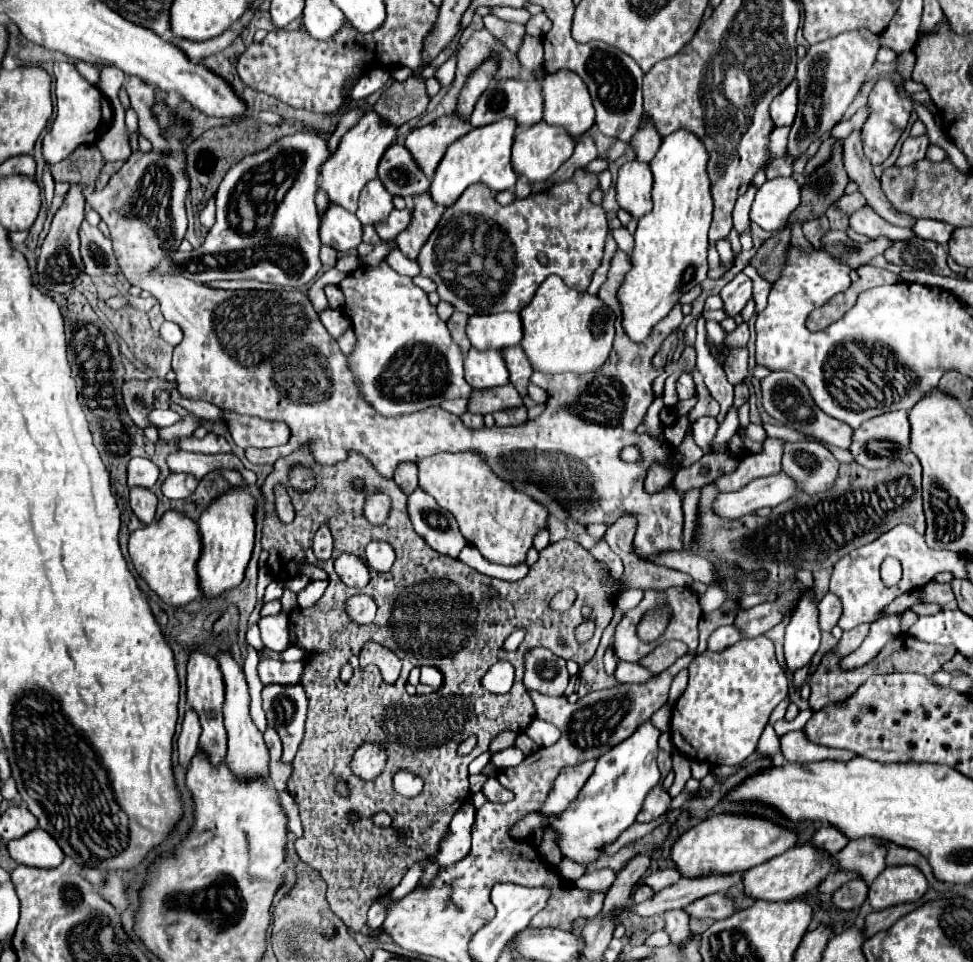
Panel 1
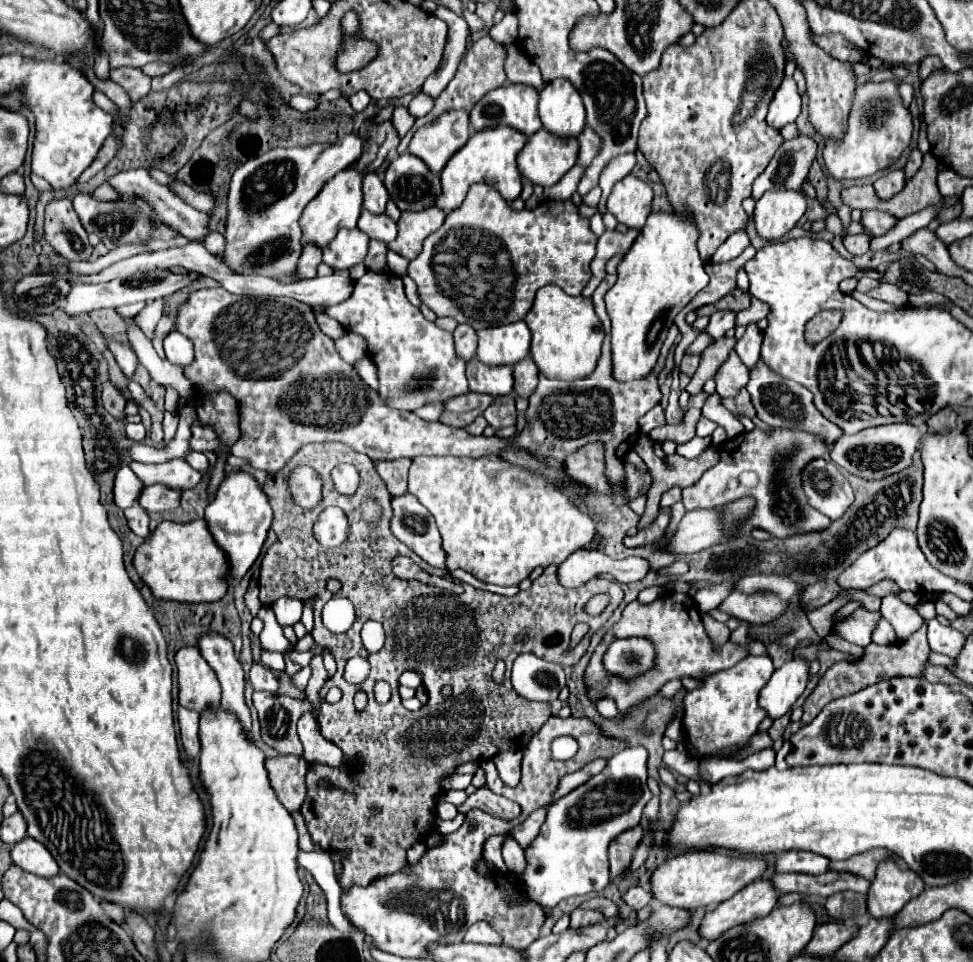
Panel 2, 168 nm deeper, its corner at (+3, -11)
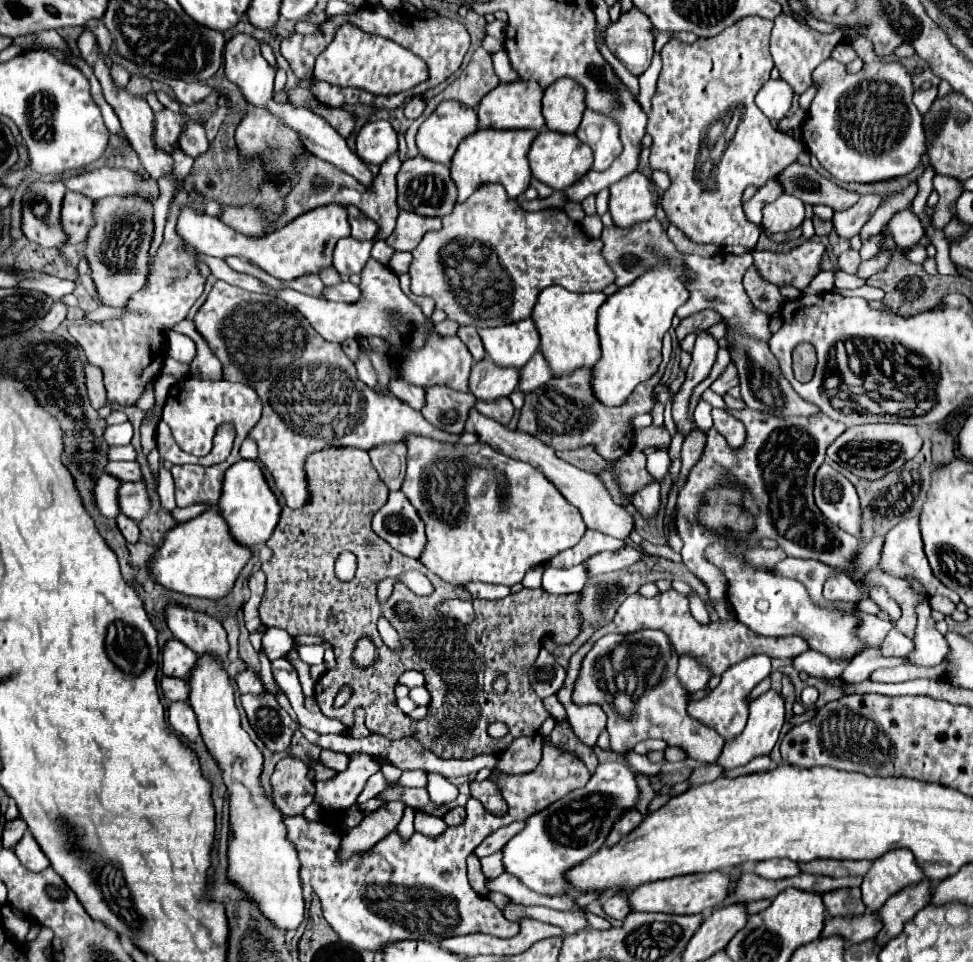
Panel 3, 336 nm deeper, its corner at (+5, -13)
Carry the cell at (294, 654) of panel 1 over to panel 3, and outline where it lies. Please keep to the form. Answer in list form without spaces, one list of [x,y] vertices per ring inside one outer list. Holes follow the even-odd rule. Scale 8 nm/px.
[[[312,644],[312,646],[298,646],[298,656],[306,664],[320,664],[324,656],[324,646],[322,644]]]

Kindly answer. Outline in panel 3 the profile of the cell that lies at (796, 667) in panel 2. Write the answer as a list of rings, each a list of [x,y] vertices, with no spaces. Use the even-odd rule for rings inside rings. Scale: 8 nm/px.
[[[768,690],[768,692],[760,694],[758,698],[754,698],[750,702],[750,716],[748,716],[748,724],[746,724],[744,732],[740,736],[736,736],[736,740],[730,740],[730,742],[724,744],[724,750],[718,758],[718,764],[730,770],[730,768],[748,764],[756,756],[770,754],[774,744],[778,742],[780,730],[784,726],[784,718],[786,718],[786,708],[784,708],[784,696],[780,692]]]

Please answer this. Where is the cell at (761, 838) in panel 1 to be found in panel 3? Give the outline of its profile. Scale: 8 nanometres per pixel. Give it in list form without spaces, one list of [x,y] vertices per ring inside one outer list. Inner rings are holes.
[[[714,870],[704,874],[688,874],[688,876],[676,876],[676,878],[666,878],[658,882],[646,882],[638,886],[628,900],[630,900],[630,906],[638,912],[704,914],[714,910],[714,906],[718,906],[728,896],[728,888],[730,888],[730,876]]]

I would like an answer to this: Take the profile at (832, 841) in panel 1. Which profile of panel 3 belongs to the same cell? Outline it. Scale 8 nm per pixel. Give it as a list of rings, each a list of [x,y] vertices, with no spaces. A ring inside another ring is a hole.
[[[766,860],[766,862],[758,862],[754,872],[762,878],[770,878],[770,880],[780,880],[780,878],[790,878],[790,876],[798,876],[802,874],[800,866],[794,860]]]

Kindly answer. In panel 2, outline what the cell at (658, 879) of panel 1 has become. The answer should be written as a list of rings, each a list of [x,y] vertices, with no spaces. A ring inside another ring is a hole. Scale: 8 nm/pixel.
[[[636,886],[636,888],[630,888],[630,890],[622,896],[622,900],[624,900],[634,912],[638,912],[640,908],[644,908],[646,904],[652,902],[652,894],[650,894],[650,890],[644,890],[644,888]]]

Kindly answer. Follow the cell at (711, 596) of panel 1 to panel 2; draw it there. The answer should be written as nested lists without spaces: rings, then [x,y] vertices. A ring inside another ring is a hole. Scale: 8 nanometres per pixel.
[[[736,590],[720,604],[720,610],[750,624],[770,624],[778,620],[788,610],[788,606],[790,600],[782,600],[774,592],[744,594]]]

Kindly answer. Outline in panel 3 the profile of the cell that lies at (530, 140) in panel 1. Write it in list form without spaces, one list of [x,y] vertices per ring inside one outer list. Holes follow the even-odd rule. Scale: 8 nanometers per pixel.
[[[542,130],[530,146],[528,162],[530,162],[530,170],[532,170],[534,178],[538,178],[540,182],[544,182],[546,186],[550,186],[554,190],[564,190],[570,184],[574,184],[580,176],[584,176],[586,170],[590,170],[592,152],[590,152],[590,146],[582,144],[574,134]]]

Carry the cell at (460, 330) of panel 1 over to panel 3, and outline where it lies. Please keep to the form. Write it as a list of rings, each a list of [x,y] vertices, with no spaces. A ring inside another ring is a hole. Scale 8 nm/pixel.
[[[460,326],[460,328],[458,328],[458,338],[466,344],[466,348],[470,350],[470,354],[472,354],[472,358],[474,358],[476,362],[484,358],[482,340],[480,340],[480,336],[478,336],[478,332],[476,332],[474,326]]]

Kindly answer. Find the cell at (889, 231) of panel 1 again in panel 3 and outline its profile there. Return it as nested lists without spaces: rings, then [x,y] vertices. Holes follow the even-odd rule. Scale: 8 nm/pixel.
[[[848,248],[846,252],[842,252],[842,254],[838,256],[840,270],[850,272],[850,274],[854,274],[854,272],[858,270],[860,262],[862,262],[862,260],[860,260],[860,252],[858,252],[858,250],[852,250],[852,248]]]

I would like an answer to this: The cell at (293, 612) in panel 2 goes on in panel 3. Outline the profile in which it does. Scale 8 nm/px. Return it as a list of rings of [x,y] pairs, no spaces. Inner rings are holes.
[[[268,628],[262,638],[262,646],[268,658],[276,660],[276,658],[282,658],[292,648],[292,636],[282,628]]]

